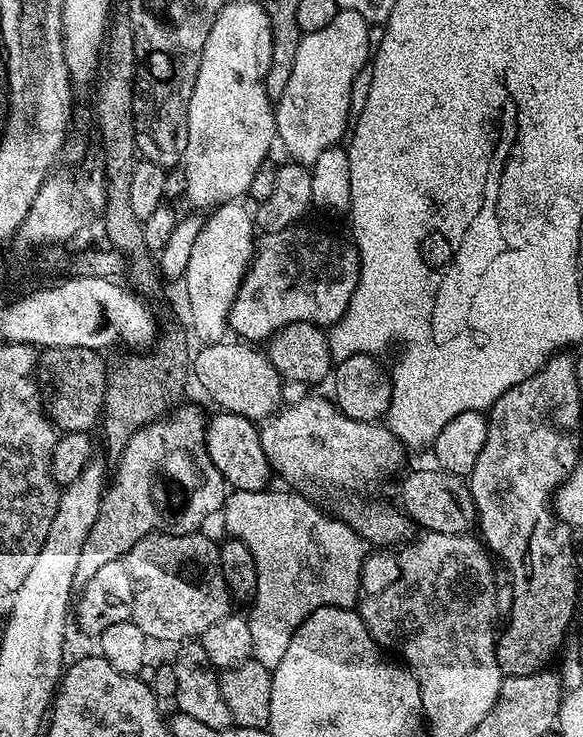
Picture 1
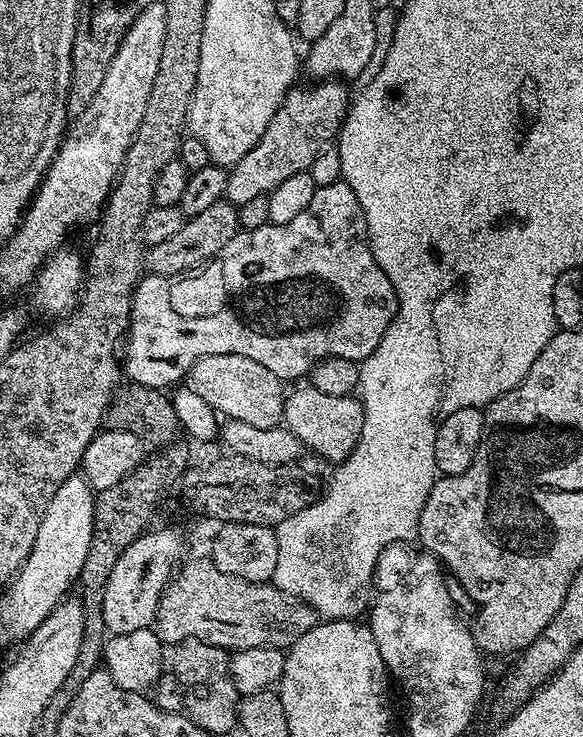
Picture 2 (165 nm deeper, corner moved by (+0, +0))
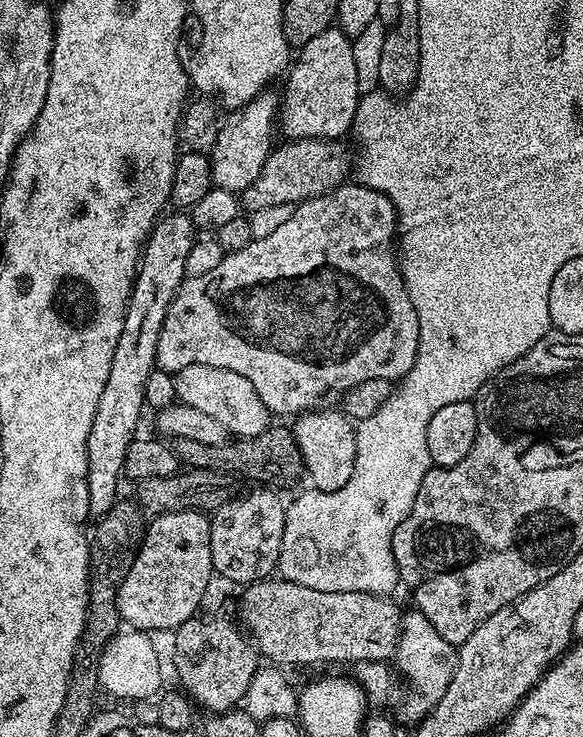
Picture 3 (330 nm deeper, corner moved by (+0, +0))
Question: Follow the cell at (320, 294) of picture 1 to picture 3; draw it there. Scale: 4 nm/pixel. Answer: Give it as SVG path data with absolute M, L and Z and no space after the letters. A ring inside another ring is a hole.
M345 182L328 193L312 196L295 205L290 219L282 226L278 226L278 230L274 230L266 238L252 239L249 244L242 246L242 250L229 252L221 257L209 272L200 272L197 276L189 275L180 283L180 288L168 308L166 322L162 322L162 334L158 334L156 368L159 371L175 374L186 366L195 364L234 370L234 374L242 374L246 382L250 382L250 386L258 390L258 398L262 398L269 413L276 415L277 412L280 416L296 418L301 413L313 412L316 409L331 409L339 405L345 394L360 382L370 382L372 378L386 378L399 382L414 366L420 333L418 314L414 310L414 302L410 302L410 294L406 294L406 286L400 273L396 208L390 202L390 198L386 198L386 194L378 190L370 190L359 182Z

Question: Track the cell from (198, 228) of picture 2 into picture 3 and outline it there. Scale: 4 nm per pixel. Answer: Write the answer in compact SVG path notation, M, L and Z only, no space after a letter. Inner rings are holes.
M291 139L280 148L273 147L262 168L261 176L239 195L241 207L247 213L267 206L291 204L293 206L312 196L320 196L345 183L352 172L352 156L343 139L310 140Z

